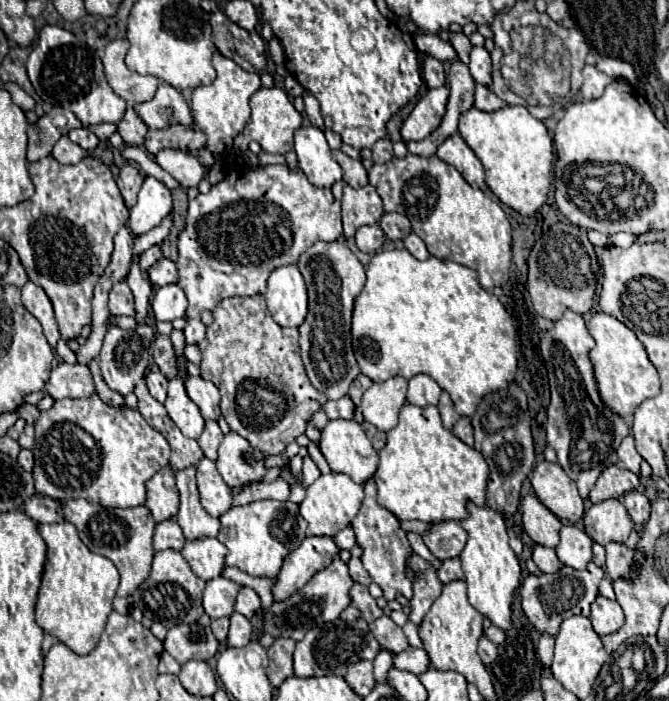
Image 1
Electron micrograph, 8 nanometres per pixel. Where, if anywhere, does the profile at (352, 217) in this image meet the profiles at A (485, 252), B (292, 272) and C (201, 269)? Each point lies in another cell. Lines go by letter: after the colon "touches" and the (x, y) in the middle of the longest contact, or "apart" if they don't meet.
A: touches (379, 196)
B: apart
C: touches (341, 219)

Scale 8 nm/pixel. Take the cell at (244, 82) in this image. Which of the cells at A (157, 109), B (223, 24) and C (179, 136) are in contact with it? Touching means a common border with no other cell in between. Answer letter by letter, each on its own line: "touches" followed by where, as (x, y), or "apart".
A: touches (190, 109)
B: touches (236, 63)
C: touches (203, 132)

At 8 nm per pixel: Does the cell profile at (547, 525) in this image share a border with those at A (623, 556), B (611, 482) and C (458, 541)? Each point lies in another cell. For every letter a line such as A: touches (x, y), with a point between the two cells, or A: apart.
A: apart
B: apart
C: apart

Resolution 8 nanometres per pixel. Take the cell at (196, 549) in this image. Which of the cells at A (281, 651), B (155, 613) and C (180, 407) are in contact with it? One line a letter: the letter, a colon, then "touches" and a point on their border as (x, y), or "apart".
A: apart
B: touches (197, 575)
C: apart

